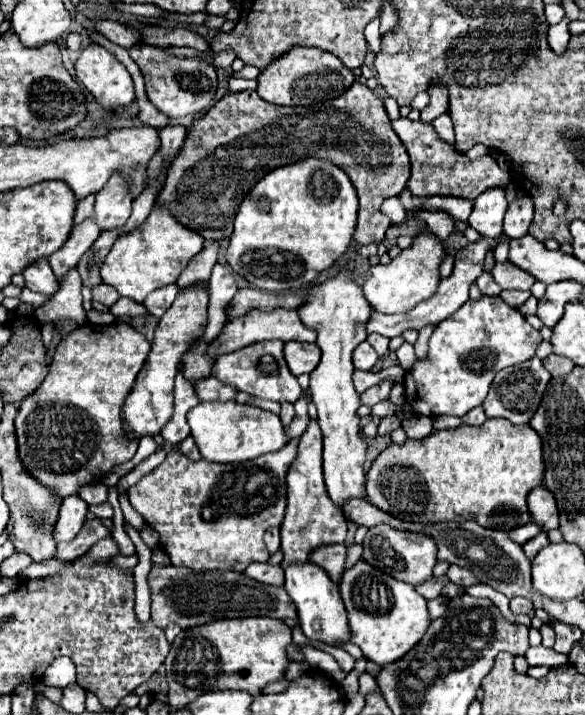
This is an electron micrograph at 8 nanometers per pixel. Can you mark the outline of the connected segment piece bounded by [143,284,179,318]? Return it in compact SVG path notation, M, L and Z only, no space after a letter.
M169 284L169 286L163 286L161 290L155 290L151 296L147 296L147 300L143 302L145 308L149 310L149 314L161 318L165 314L165 310L173 304L175 296L177 296L179 288L177 284Z

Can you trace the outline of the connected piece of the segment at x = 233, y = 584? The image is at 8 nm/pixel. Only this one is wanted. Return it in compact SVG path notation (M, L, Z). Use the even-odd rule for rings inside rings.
M151 566L147 576L151 588L151 618L159 628L179 624L181 630L209 624L225 618L269 616L269 618L297 618L295 604L289 602L283 588L255 582L239 572L197 572L185 566Z

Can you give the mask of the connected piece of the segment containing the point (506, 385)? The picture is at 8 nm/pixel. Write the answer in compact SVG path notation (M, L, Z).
M537 356L529 358L527 362L521 362L519 366L501 370L495 376L491 390L483 402L487 418L507 418L513 424L529 424L531 416L535 414L535 410L541 402L541 396L543 396L549 380L551 380L551 374L545 370L545 366L541 364L541 360Z

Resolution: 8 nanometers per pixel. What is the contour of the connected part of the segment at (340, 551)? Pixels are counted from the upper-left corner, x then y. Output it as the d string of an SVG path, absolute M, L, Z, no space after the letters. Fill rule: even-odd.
M335 544L335 546L323 546L319 550L315 550L309 558L311 564L321 566L329 578L339 584L343 568L345 568L345 546L343 544Z

